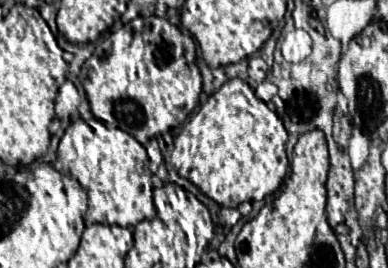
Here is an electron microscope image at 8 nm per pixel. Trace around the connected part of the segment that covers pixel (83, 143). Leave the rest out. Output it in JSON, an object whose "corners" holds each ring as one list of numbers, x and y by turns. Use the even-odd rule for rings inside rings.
{"corners":[[97,118,95,130,88,122,78,120,66,128,57,154,57,159,62,162,62,174,76,178,88,194,88,210,85,214,87,222,134,226,156,216,152,173,146,166,146,150,124,130,116,126,108,128]]}

